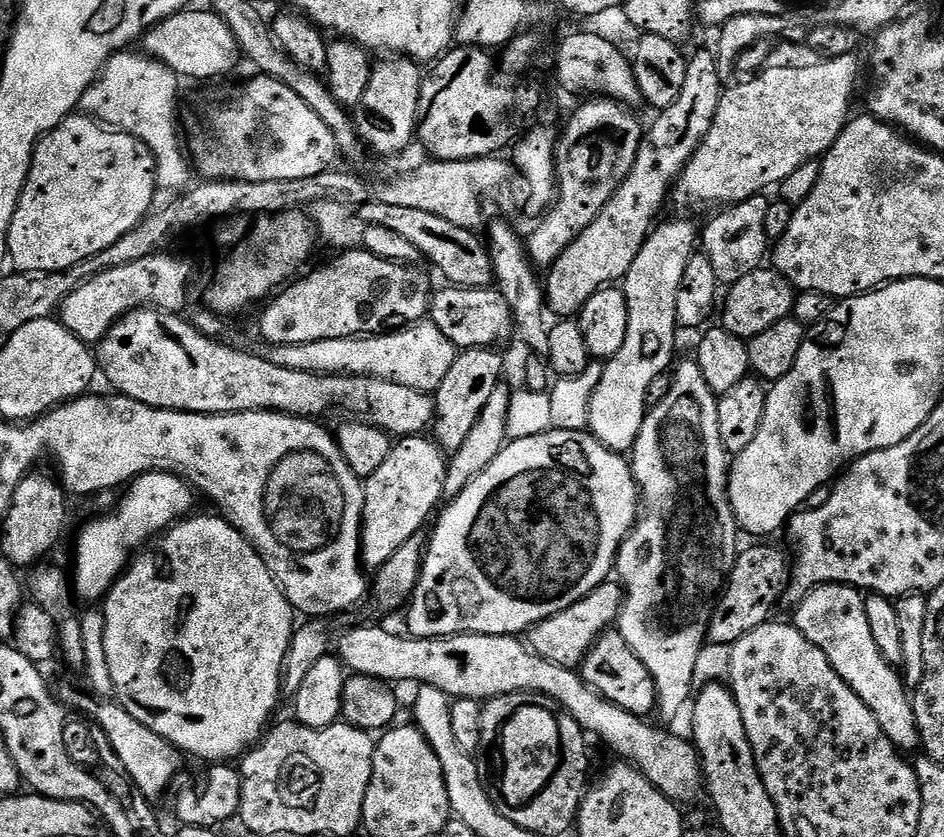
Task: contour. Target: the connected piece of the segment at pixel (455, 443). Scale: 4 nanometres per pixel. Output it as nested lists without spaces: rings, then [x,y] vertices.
[[[466,348],[454,358],[454,366],[450,366],[446,378],[436,387],[436,418],[434,421],[434,439],[445,453],[451,454],[466,442],[470,430],[474,430],[474,422],[478,414],[482,414],[482,406],[486,406],[494,386],[502,383],[500,376],[504,372],[504,360],[499,351],[492,348]]]

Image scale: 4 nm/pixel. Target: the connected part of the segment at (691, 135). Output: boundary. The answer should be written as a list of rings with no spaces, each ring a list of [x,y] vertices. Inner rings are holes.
[[[696,52],[690,56],[682,94],[678,94],[675,102],[657,115],[660,117],[649,128],[647,125],[630,174],[620,183],[610,202],[602,206],[602,214],[598,214],[598,218],[594,218],[594,222],[590,222],[590,226],[574,238],[574,242],[570,242],[570,246],[566,246],[562,255],[547,269],[546,308],[551,315],[553,312],[553,317],[575,317],[599,288],[623,281],[630,266],[634,266],[638,250],[642,250],[646,238],[661,219],[664,203],[667,200],[669,203],[677,178],[692,155],[700,149],[714,122],[722,95],[720,83],[720,61],[713,53],[711,56],[708,52]]]

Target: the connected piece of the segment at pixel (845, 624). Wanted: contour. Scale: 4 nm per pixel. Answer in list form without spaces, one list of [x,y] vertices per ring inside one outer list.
[[[822,584],[819,588],[811,589],[808,595],[795,605],[794,612],[796,628],[810,642],[814,642],[818,650],[826,654],[826,658],[834,666],[836,673],[850,686],[850,690],[854,690],[854,694],[858,694],[858,698],[866,702],[870,714],[878,718],[882,734],[886,734],[886,738],[890,738],[892,745],[901,753],[909,754],[908,752],[914,751],[915,748],[917,751],[921,747],[920,731],[914,718],[909,689],[905,688],[901,673],[888,664],[886,658],[882,658],[882,654],[878,654],[878,645],[874,643],[874,638],[870,635],[870,625],[866,623],[864,596],[846,584]]]

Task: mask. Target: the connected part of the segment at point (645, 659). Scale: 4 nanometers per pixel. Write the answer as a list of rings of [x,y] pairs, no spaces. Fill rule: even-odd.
[[[688,358],[688,360],[684,360],[679,364],[680,361],[675,365],[674,371],[671,373],[672,385],[670,386],[670,394],[666,394],[666,398],[662,398],[662,402],[658,402],[658,406],[651,408],[645,415],[642,422],[642,430],[638,434],[638,438],[634,442],[630,453],[632,476],[636,480],[638,496],[642,503],[638,508],[635,526],[630,529],[627,538],[620,544],[614,569],[615,579],[622,589],[620,618],[618,621],[620,637],[628,643],[630,650],[634,650],[634,654],[638,654],[638,658],[646,666],[646,670],[656,687],[658,712],[661,712],[664,716],[678,715],[683,710],[684,703],[686,703],[686,708],[690,697],[693,695],[694,662],[698,662],[698,654],[704,648],[708,634],[708,624],[712,621],[712,612],[716,609],[718,597],[725,591],[728,578],[732,574],[732,568],[736,564],[738,555],[738,547],[736,548],[738,525],[732,504],[728,501],[730,457],[728,451],[722,446],[722,434],[718,434],[718,397],[716,393],[710,390],[710,386],[706,386],[706,378],[702,378],[702,370],[696,365],[695,359]]]

